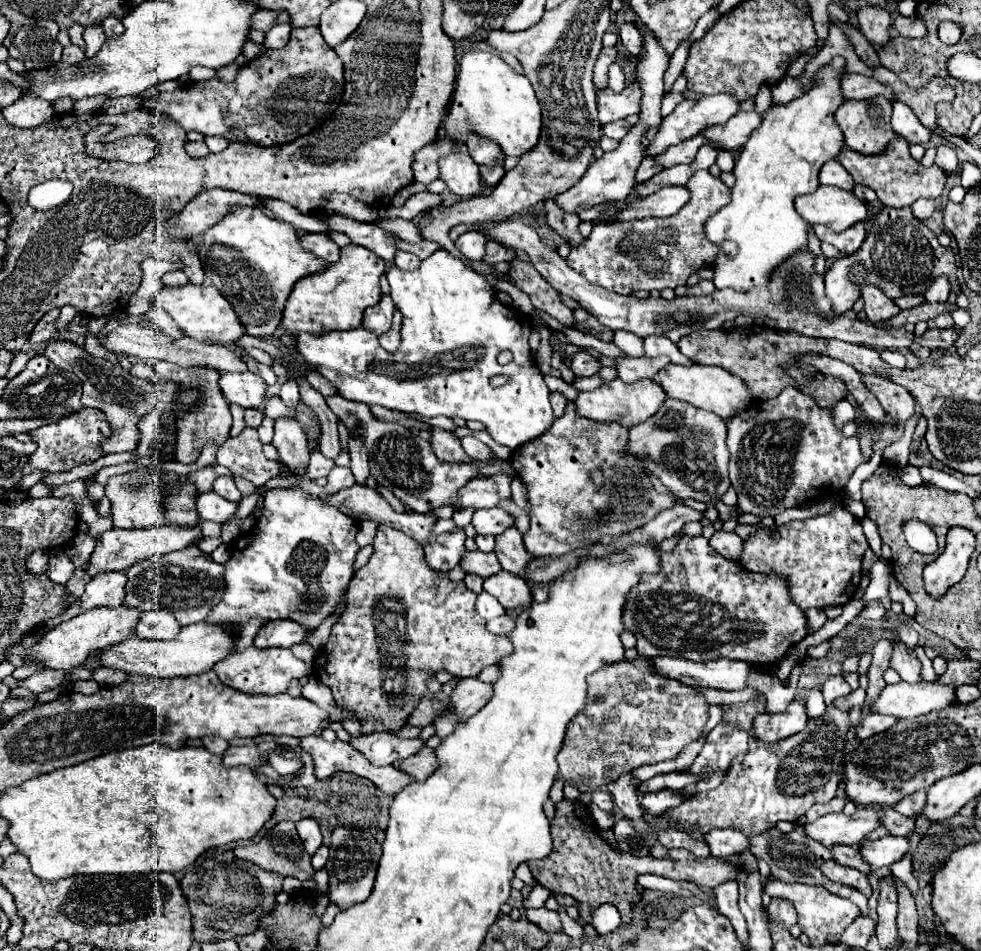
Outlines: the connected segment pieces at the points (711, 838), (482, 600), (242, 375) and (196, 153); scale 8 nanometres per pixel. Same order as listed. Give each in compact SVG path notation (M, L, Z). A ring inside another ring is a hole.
M735 828L709 832L705 840L711 848L711 856L719 858L741 858L741 854L749 850L749 838L741 832L735 832Z
M481 592L481 594L477 596L475 610L477 610L477 614L479 614L483 620L491 620L491 618L497 618L497 616L505 614L503 606L501 606L491 594L487 594L487 592Z
M225 372L219 378L219 386L231 404L243 408L259 408L267 390L263 378L251 372Z
M187 142L185 150L193 156L193 158L205 158L209 154L209 148L205 146L205 142Z

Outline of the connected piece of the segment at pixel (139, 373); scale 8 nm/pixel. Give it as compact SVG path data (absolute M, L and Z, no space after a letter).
M138 363L132 364L130 373L135 377L148 379L153 382L155 382L155 380L158 380L158 375L153 370L153 368L148 365Z

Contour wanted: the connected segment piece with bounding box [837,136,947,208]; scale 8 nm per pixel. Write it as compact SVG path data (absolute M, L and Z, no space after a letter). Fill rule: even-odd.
M897 136L887 144L887 148L879 154L859 154L847 146L841 148L837 154L837 162L843 164L843 168L853 176L855 184L869 186L877 192L877 198L883 202L883 206L911 206L919 198L939 198L945 186L945 174L943 170L933 164L933 166L923 166L919 160L915 160L909 152L909 142L903 136Z

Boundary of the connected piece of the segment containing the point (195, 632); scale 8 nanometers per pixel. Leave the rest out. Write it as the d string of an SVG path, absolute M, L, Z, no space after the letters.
M189 624L183 626L177 638L173 640L141 640L127 638L115 646L109 646L99 654L101 666L123 670L125 674L141 674L147 678L175 678L175 676L193 676L205 670L211 670L215 662L227 656L227 648L231 648L231 640L227 640L227 632L219 632L219 628L211 628L211 624Z

